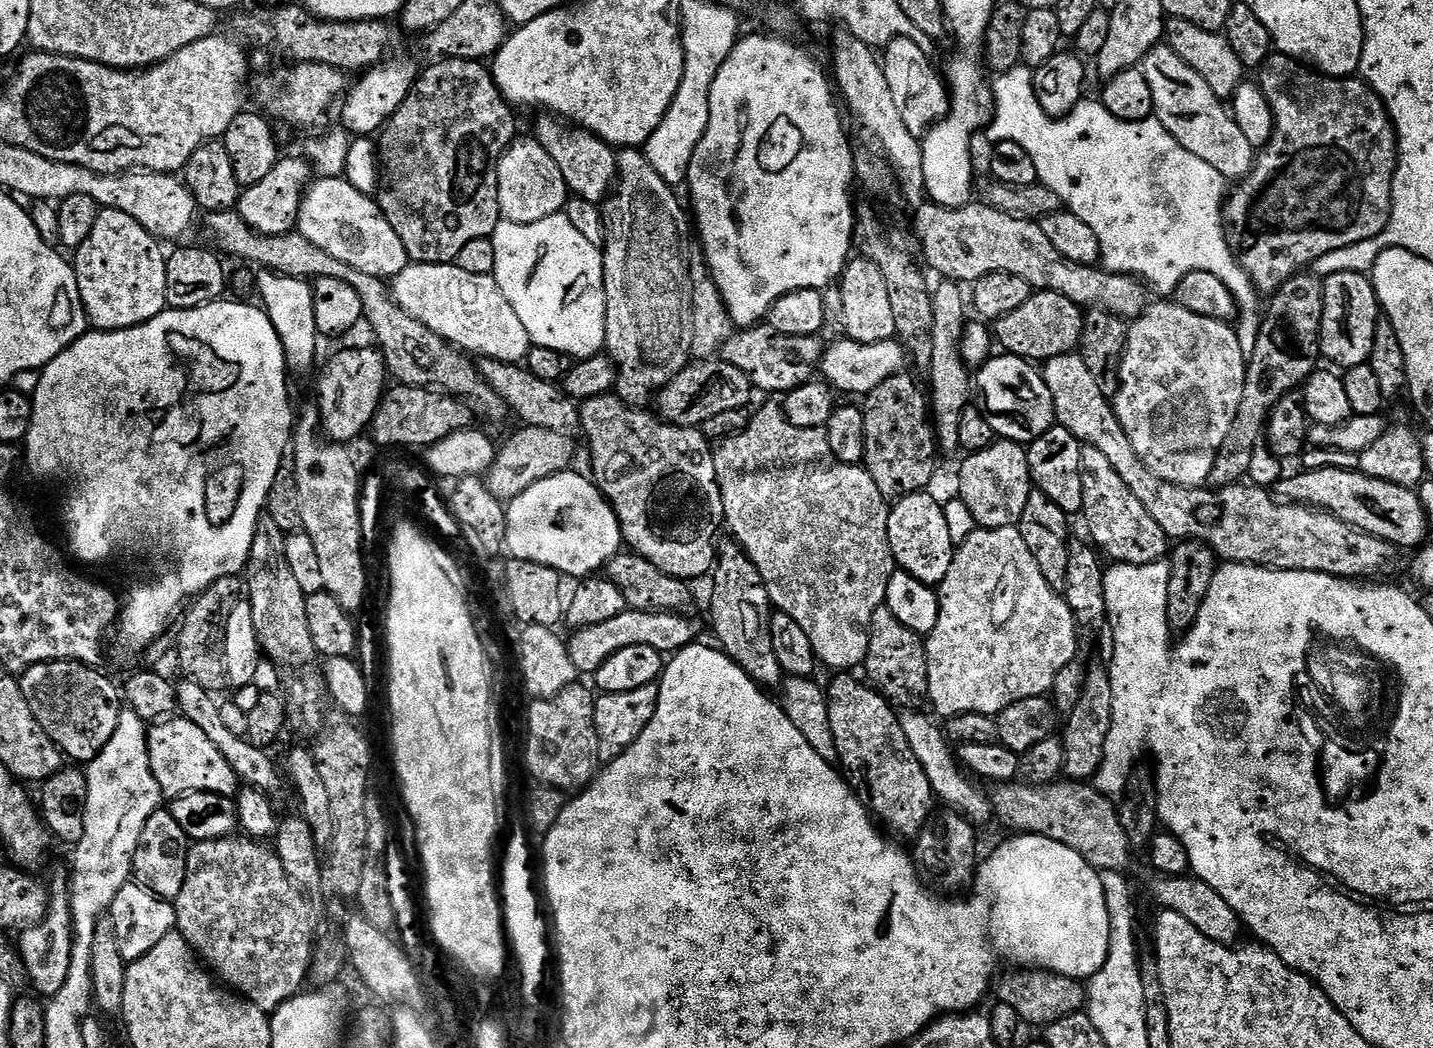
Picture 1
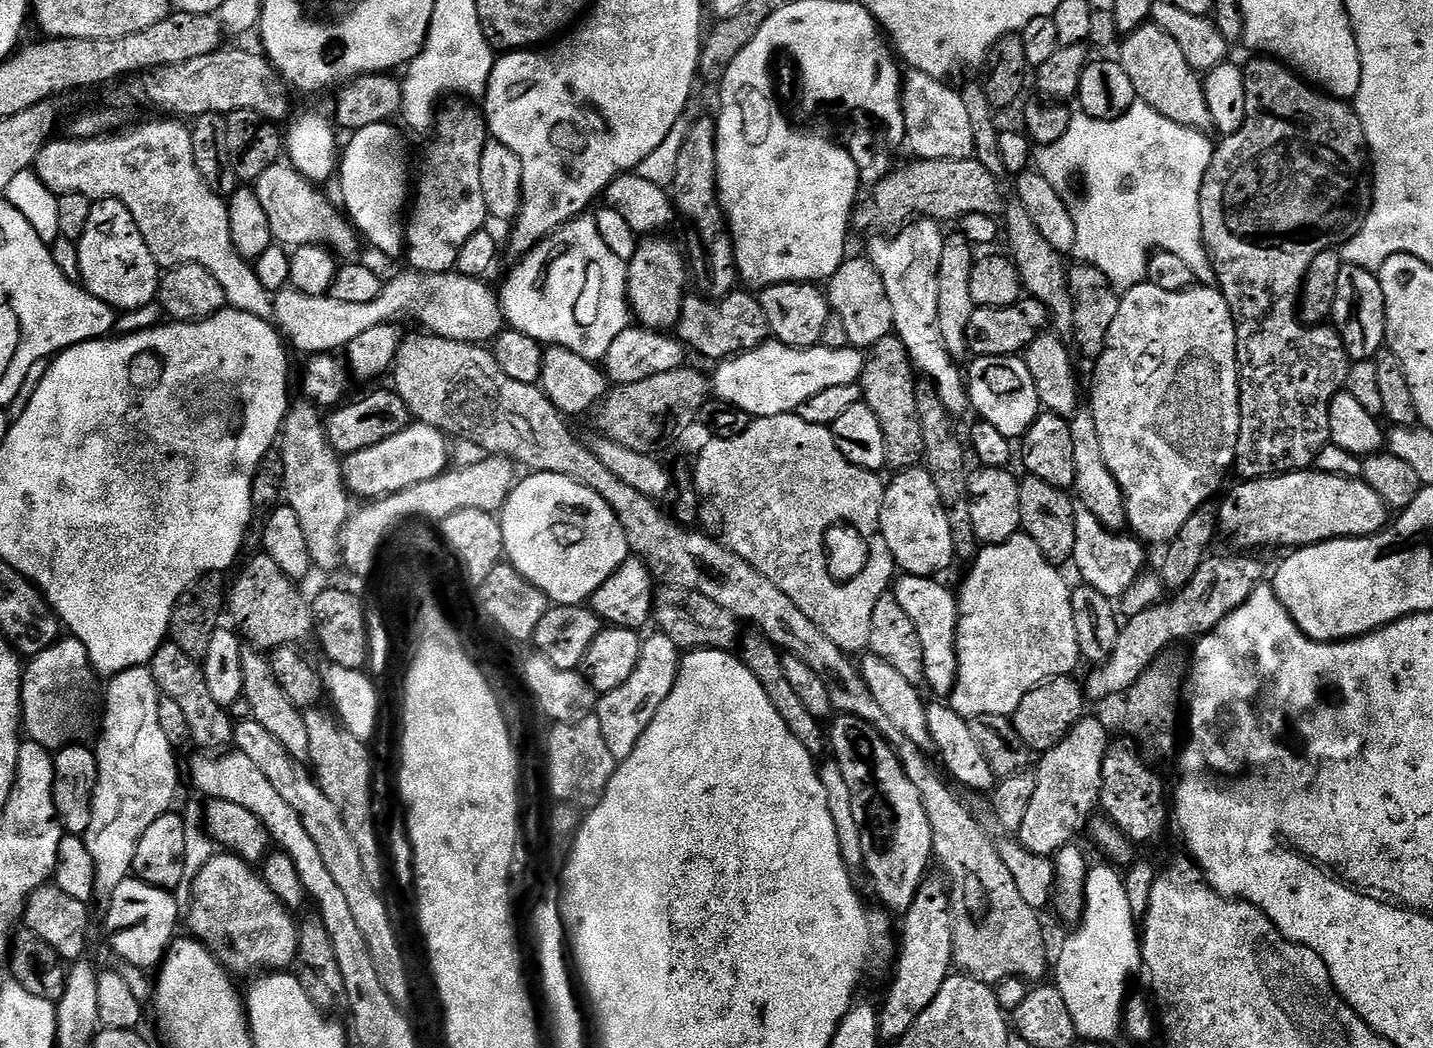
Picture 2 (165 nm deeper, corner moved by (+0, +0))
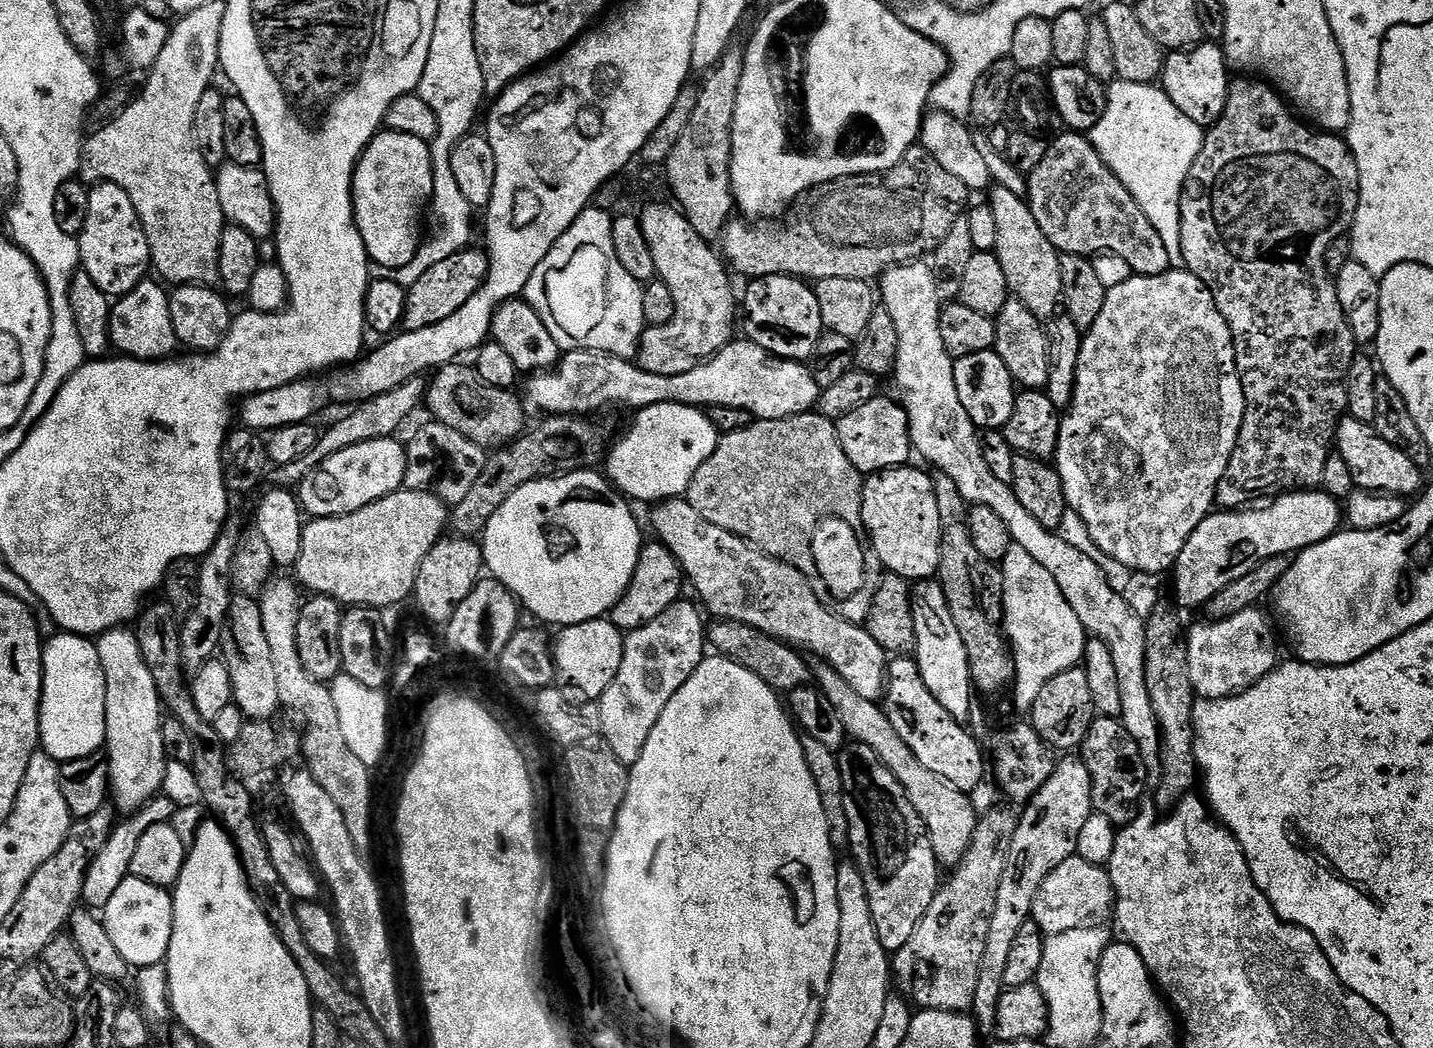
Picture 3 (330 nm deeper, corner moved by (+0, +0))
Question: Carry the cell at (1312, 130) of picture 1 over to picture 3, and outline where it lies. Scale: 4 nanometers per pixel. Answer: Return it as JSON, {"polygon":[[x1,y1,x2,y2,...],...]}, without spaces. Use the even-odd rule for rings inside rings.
{"polygon":[[1240,74,1229,83,1228,101,1226,102,1226,110,1222,114,1222,118,1218,118,1218,122,1207,129,1204,134,1204,145,1198,154,1198,158,1194,158,1194,166,1190,166,1190,174,1186,174,1186,182,1182,186,1182,194,1180,195,1180,217,1182,218,1182,258,1184,259,1184,268,1192,272,1212,291,1214,302,1218,306,1218,310,1222,314,1222,318,1226,318,1226,322,1230,326,1230,334,1234,342,1234,350,1236,351,1236,365,1238,366,1238,374,1242,382,1242,390,1244,391,1244,421,1240,427,1238,434,1238,442,1234,446,1234,454,1230,454,1230,462,1226,466,1226,474,1222,474,1222,482,1218,482,1218,490,1216,491,1216,504,1224,510,1240,510,1245,506,1251,505,1252,500,1259,492,1272,492,1271,494,1283,494,1289,490,1316,490,1322,485,1322,470,1326,470,1326,458,1333,455,1334,441,1336,438,1336,425,1340,422,1340,417,1348,411,1348,395,1346,394,1346,382,1348,380,1348,371,1350,370,1350,362,1358,354,1358,341,1354,335,1353,325,1348,322,1348,315,1342,310,1342,302,1336,293,1335,279,1330,275,1328,267,1324,259,1326,258,1326,250,1330,246,1330,242,1334,242,1340,236,1345,235,1351,229,1356,211,1358,210,1358,202,1360,201,1360,183,1358,182,1358,162,1354,158,1354,154,1350,150,1347,139,1343,135,1333,134,1323,130,1317,130,1315,127,1309,126,1289,105,1283,96,1272,87,1271,84,1259,79,1249,78,1247,75]]}

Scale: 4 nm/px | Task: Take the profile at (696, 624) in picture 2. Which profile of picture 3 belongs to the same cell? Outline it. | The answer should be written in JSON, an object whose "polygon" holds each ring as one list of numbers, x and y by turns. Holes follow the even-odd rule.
{"polygon":[[716,620,707,629,706,640,712,644,719,655,726,657,727,660,738,662,746,670,758,674,762,682,766,682,778,694,787,694,796,688,802,688,813,683,812,669,809,661,791,644,783,644,781,640,775,640,770,634,762,630,754,630,754,626,746,626,742,622,733,620]]}

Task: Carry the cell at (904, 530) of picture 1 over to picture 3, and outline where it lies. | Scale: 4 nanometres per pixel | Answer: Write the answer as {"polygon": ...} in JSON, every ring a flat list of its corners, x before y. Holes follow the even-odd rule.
{"polygon":[[905,466,873,472,865,479,862,522,867,543,885,569,909,582,933,579,940,571,940,519,932,476,920,468]]}

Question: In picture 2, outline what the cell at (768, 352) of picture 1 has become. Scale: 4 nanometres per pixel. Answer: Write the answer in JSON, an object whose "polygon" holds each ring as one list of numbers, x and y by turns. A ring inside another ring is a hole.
{"polygon":[[733,290,729,296,723,296,720,300,706,300,699,294,685,295,680,317,674,329,676,339,691,349,691,351,693,348,698,355,712,360,711,362,727,360,740,355,741,352,754,350,760,344,765,343,769,339,770,333,766,322,766,314,762,310,759,299,751,291,748,291,749,293,740,291]]}

